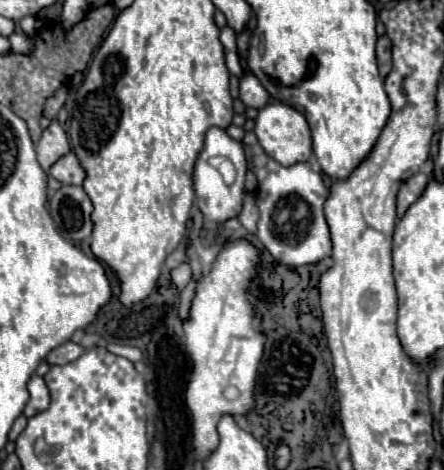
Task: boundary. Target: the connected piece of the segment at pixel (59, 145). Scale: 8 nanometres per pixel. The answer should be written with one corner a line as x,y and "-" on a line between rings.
51,122
49,128
43,130
41,140
35,144
37,160
43,170
49,170
61,156
69,152
69,140
59,122

